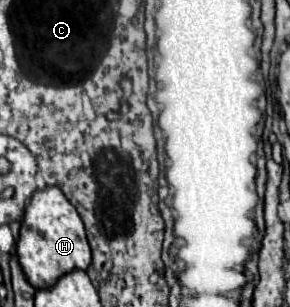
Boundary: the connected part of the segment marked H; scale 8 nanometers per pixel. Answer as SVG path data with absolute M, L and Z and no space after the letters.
M46 187L32 195L20 227L16 253L28 283L38 291L52 289L66 273L76 269L86 271L90 267L92 251L84 233L84 223L58 187Z

